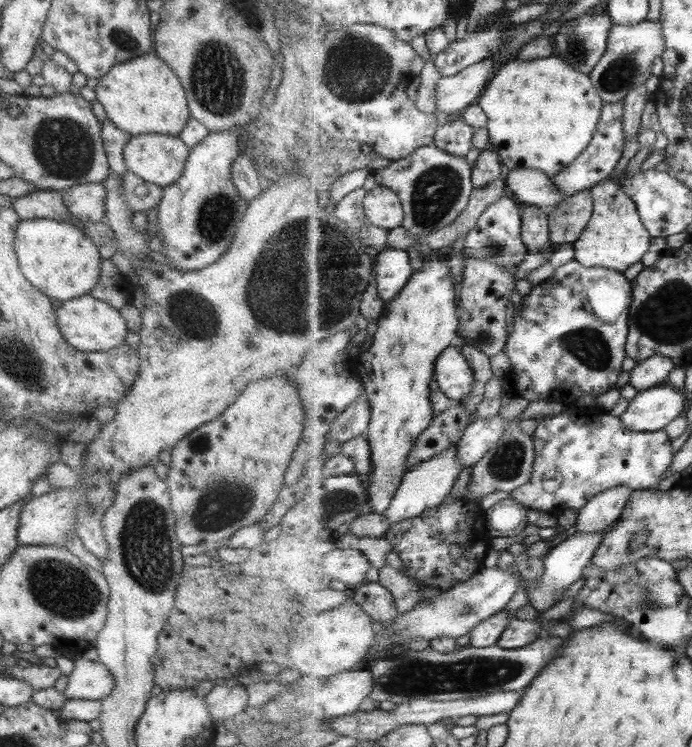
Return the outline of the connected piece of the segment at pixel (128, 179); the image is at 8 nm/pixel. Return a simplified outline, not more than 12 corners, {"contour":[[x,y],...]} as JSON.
{"contour":[[130,170],[122,192],[134,213],[158,206],[165,189]]}

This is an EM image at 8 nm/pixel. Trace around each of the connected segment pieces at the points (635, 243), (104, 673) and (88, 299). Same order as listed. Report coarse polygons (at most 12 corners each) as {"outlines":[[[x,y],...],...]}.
{"outlines":[[[621,181],[594,188],[596,210],[574,243],[587,267],[626,272],[653,234]],[[79,655],[63,692],[101,701],[114,676],[100,661]],[[90,293],[62,301],[57,324],[84,353],[125,343],[119,309]]]}

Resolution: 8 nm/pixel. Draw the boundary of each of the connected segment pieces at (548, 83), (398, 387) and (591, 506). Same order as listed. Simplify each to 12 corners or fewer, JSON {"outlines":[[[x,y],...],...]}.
{"outlines":[[[556,54],[513,59],[478,101],[507,171],[552,177],[605,103]],[[429,250],[357,358],[373,409],[366,482],[386,514],[433,425],[460,340],[458,280]],[[616,486],[580,510],[578,532],[618,523],[634,492]]]}

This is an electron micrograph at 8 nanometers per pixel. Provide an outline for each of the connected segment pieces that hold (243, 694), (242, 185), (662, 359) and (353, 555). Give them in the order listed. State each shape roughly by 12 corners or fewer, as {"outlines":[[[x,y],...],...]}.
{"outlines":[[[216,685],[204,695],[212,720],[221,726],[244,711],[248,689]],[[245,154],[233,162],[232,182],[248,203],[265,187]],[[654,356],[631,372],[638,392],[669,382],[676,362]],[[336,548],[326,571],[351,590],[369,582],[366,553]]]}

